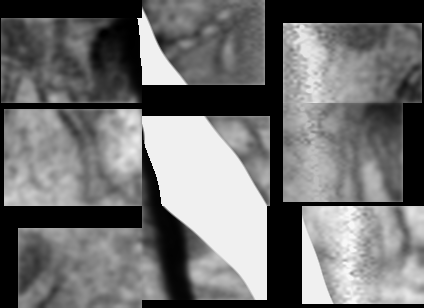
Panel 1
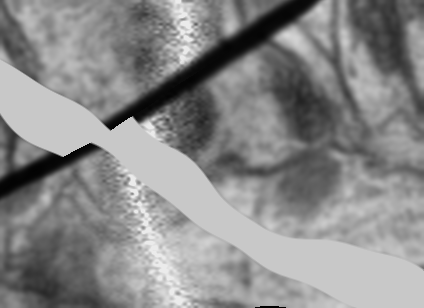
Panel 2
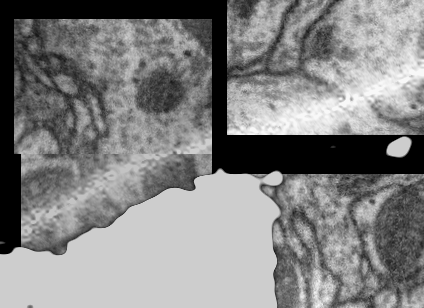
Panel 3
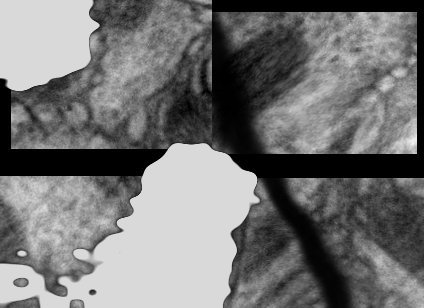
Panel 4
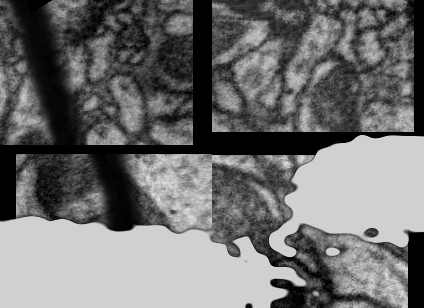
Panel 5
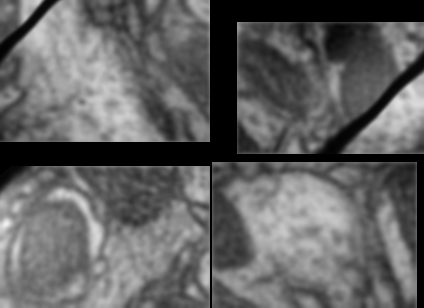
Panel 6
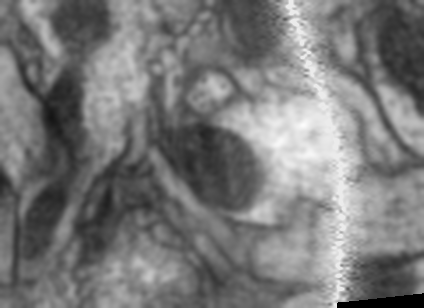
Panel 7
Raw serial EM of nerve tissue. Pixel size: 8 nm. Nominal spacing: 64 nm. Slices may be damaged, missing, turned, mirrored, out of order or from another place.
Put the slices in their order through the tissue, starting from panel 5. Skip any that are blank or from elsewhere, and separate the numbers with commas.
5, 2, 3, 7, 4, 1, 6

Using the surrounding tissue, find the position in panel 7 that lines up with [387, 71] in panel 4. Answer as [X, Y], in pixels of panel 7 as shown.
[184, 29]

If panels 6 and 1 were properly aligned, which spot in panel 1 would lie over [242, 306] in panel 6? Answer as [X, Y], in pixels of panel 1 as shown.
[203, 295]

